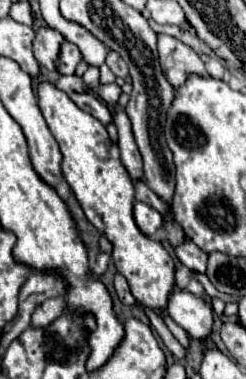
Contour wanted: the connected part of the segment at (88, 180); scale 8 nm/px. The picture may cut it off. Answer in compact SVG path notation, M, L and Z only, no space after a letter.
M39 82L35 96L37 106L63 154L63 176L75 192L85 216L101 234L111 240L113 262L127 278L135 300L159 312L175 288L173 260L157 240L141 234L133 220L135 190L127 170L121 164L117 144L109 140L105 126L97 118L77 108L77 104L63 90L55 88L55 84Z

